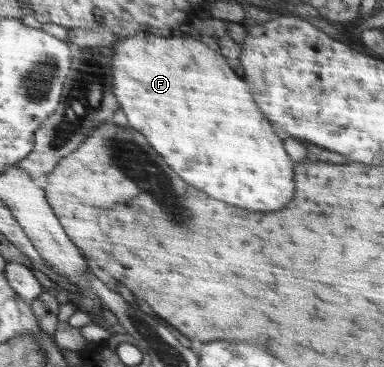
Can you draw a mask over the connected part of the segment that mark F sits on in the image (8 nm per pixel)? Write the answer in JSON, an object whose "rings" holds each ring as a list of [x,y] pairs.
{"rings":[[[139,32],[116,40],[111,46],[115,54],[109,58],[115,70],[113,90],[129,118],[129,126],[145,132],[149,144],[169,160],[169,166],[185,182],[249,212],[275,212],[291,202],[295,196],[295,162],[287,156],[283,140],[273,132],[273,126],[255,110],[247,84],[229,68],[221,53],[199,42],[195,33],[163,37]]]}

